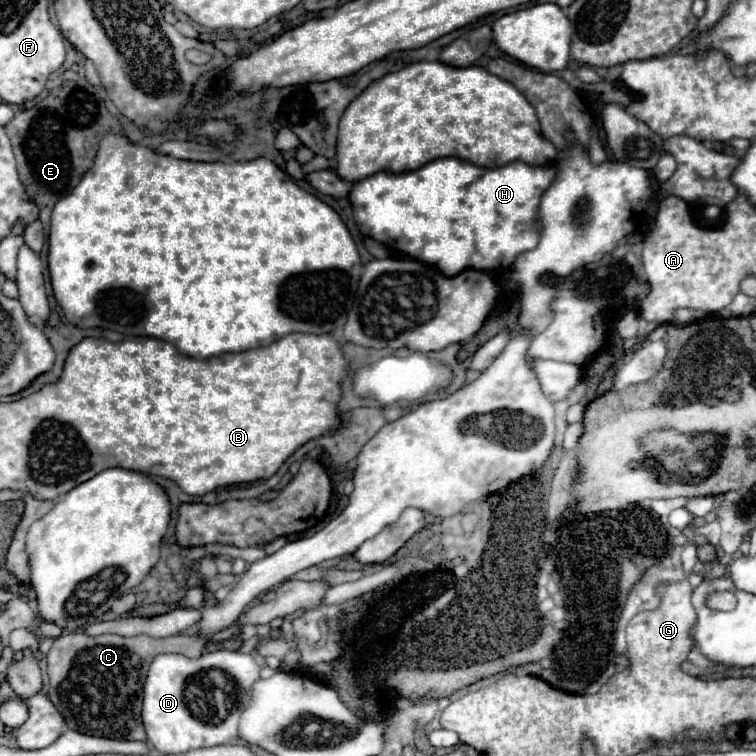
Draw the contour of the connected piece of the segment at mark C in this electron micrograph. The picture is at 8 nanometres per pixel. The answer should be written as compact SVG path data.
M63 633L55 639L47 653L49 665L49 699L63 715L69 729L109 739L135 739L145 741L145 729L141 723L141 695L143 681L151 657L155 653L183 653L185 657L199 657L203 645L211 637L173 635L155 639L147 635L121 637L121 635L85 635Z

